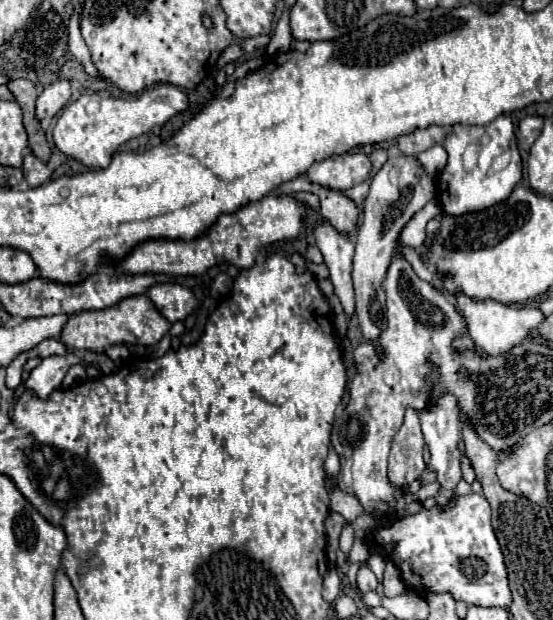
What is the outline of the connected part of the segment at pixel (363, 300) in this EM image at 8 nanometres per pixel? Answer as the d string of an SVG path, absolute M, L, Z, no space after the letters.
M400 156L388 160L372 180L370 192L364 202L362 224L356 236L356 254L352 268L352 280L356 290L356 316L360 320L362 336L368 342L376 342L386 328L386 296L382 290L382 278L394 254L398 234L402 226L432 198L434 176L422 174L422 170L418 170L418 162L414 162L414 156Z

